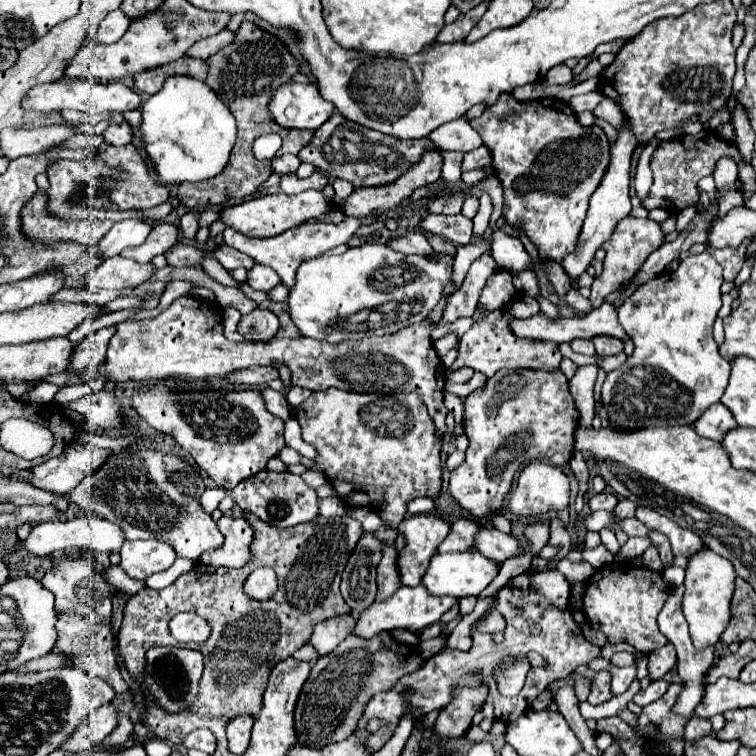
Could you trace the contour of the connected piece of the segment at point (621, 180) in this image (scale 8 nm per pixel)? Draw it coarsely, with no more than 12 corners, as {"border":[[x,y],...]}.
{"border":[[632,124],[610,146],[574,254],[562,268],[576,282],[630,214]]}

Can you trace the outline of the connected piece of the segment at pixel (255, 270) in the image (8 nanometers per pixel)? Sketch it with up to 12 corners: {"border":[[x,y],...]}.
{"border":[[254,264],[246,282],[254,290],[272,290],[280,284],[276,272]]}

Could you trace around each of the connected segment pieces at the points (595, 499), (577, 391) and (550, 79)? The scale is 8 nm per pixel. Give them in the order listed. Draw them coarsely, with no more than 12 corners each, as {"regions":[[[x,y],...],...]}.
{"regions":[[[608,492],[588,500],[590,512],[614,510],[618,498]],[[580,366],[570,392],[580,426],[592,426],[596,366]],[[566,64],[554,66],[542,84],[566,84],[572,72]]]}

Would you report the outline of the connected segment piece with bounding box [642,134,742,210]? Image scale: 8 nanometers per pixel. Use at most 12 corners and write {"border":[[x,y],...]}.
{"border":[[708,134],[664,140],[650,160],[646,210],[698,204],[698,180],[738,148]]}

